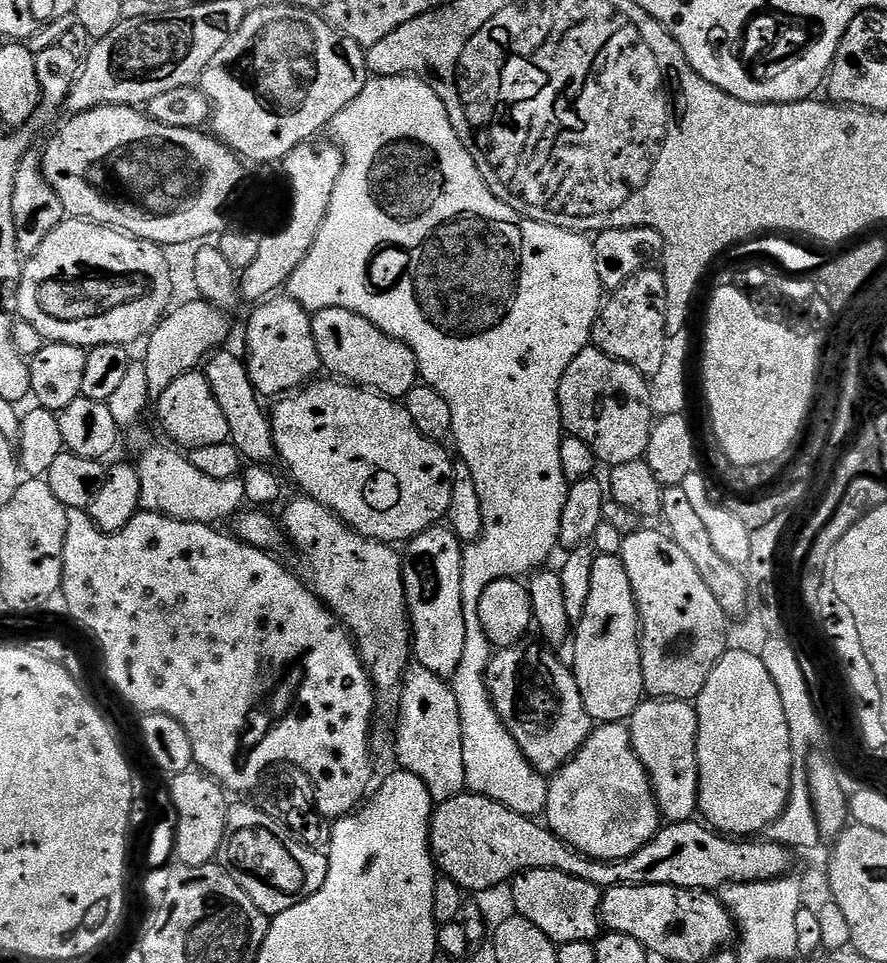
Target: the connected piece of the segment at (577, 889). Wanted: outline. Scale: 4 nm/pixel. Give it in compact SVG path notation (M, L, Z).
M530 868L521 872L511 881L512 900L516 903L515 911L526 917L542 934L546 934L556 945L568 942L595 942L602 935L602 921L600 919L601 889L594 887L590 882L582 882L582 878L574 878L556 868Z

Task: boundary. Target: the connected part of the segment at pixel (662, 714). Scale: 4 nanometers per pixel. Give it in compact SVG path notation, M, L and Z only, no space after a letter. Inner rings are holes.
M645 699L630 718L630 731L634 750L652 783L652 793L656 796L661 817L669 824L689 823L700 806L695 707L686 700Z

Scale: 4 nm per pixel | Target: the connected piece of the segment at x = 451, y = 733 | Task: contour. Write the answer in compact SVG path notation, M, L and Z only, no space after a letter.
M413 663L400 687L400 726L396 752L403 771L422 778L435 803L461 795L465 782L464 734L457 696L451 685L422 665Z

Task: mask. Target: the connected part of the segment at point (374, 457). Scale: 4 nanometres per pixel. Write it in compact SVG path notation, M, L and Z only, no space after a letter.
M340 378L324 379L313 379L307 386L285 395L277 403L281 404L276 409L271 409L270 412L276 451L279 459L281 461L284 459L288 463L288 468L292 471L293 478L308 491L305 493L311 499L317 500L319 504L329 508L344 523L349 524L356 532L371 540L380 540L383 544L396 546L399 545L399 540L410 542L418 534L437 527L452 509L452 495L454 494L454 484L456 482L456 464L454 463L453 453L451 451L448 453L444 449L445 445L443 443L426 438L426 434L422 434L422 430L418 430L418 426L414 426L414 418L410 418L407 408L404 407L399 399L382 396L380 393L372 391L371 388L362 388L359 384L345 382Z

